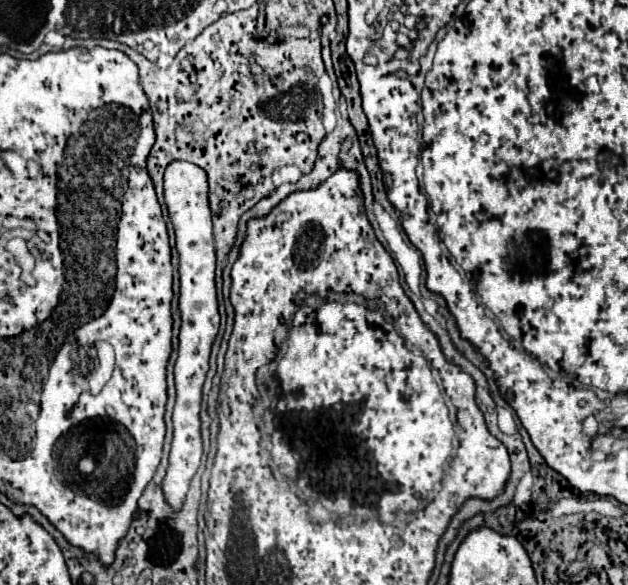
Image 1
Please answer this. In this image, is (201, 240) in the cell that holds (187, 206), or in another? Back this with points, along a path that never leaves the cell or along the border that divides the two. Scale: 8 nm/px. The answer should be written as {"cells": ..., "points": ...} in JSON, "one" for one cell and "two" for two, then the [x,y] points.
{"cells":"one","points":[[186,223]]}

